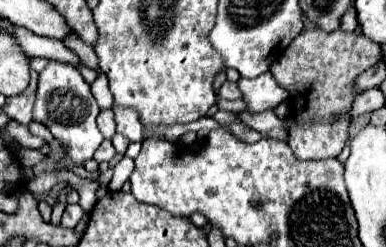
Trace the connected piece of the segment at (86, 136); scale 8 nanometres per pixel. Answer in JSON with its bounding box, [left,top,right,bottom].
[33,60,103,166]

